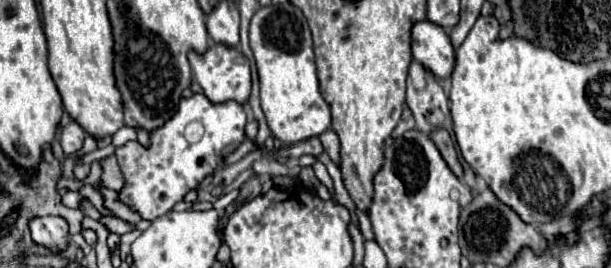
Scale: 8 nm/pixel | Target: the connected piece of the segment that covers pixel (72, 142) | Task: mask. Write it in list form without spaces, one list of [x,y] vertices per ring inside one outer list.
[[[67,122],[61,130],[61,148],[65,152],[65,156],[75,154],[83,148],[83,140],[85,140],[85,132],[81,126],[77,126],[75,122]]]

